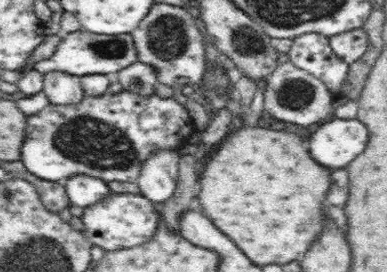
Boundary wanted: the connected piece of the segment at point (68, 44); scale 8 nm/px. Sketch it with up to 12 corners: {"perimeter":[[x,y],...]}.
{"perimeter":[[62,33],[34,69],[73,76],[116,72],[139,62],[131,34]]}

